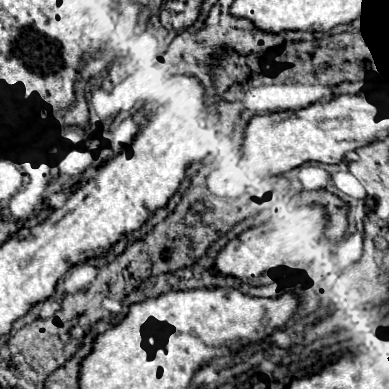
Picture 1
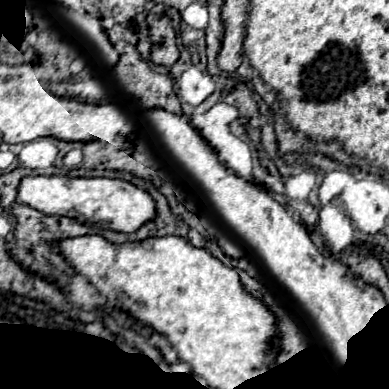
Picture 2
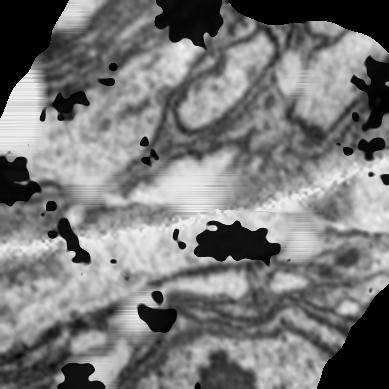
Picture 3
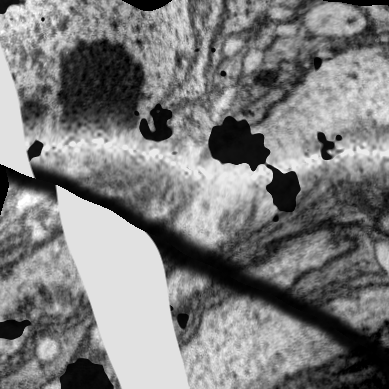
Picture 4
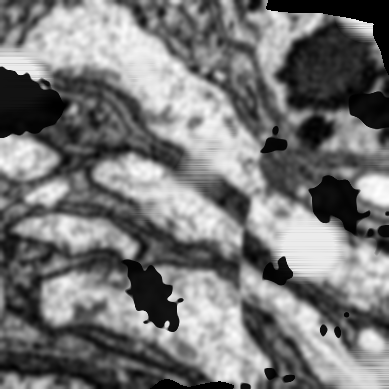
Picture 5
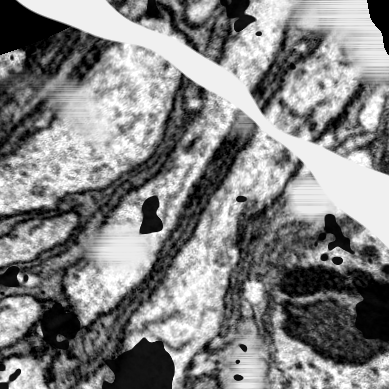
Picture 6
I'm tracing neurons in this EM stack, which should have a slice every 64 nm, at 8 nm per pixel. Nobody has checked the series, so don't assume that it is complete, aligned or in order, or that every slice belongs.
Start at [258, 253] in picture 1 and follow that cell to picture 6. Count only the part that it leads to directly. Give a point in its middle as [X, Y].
[31, 237]

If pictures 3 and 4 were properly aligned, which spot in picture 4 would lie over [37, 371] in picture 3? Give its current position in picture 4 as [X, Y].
[11, 229]

